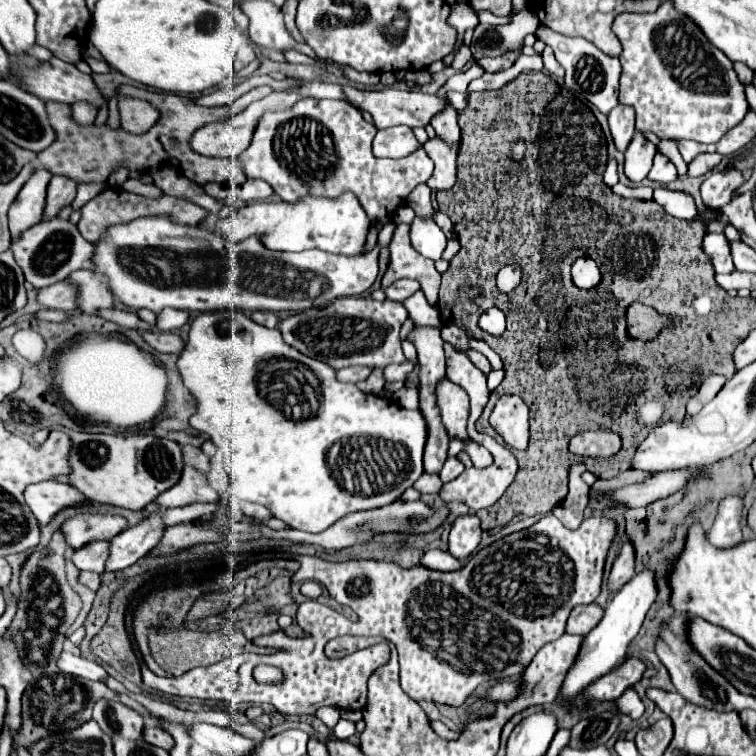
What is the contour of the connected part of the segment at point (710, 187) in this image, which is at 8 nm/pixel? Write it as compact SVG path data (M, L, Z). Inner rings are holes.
M726 166L720 172L712 172L704 178L702 186L700 186L700 194L706 206L710 208L722 208L724 204L728 204L734 196L734 192L744 184L744 176L738 168L734 166Z

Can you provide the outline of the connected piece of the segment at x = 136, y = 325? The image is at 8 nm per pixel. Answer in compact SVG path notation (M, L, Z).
M112 308L108 312L98 312L102 318L106 320L112 320L116 324L120 324L122 328L132 328L132 330L152 330L150 324L142 322L134 312L124 312L124 310L118 310L118 308Z

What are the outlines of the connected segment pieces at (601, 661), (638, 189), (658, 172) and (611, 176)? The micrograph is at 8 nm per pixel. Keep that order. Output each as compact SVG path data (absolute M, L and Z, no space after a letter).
M644 568L640 574L636 574L630 582L626 582L616 592L616 596L608 602L608 606L604 610L604 618L586 634L586 638L582 642L578 658L562 684L564 698L572 698L572 696L580 694L580 690L584 686L588 686L598 676L604 676L608 670L616 668L624 660L628 644L638 634L648 608L656 600L656 594L658 594L658 586L656 586L656 574L652 568Z
M618 182L612 190L624 198L638 198L638 200L642 200L642 198L650 200L652 198L652 188L648 188L648 186L624 186Z
M658 152L658 154L654 156L654 166L652 166L648 178L650 178L650 180L656 180L656 182L672 182L672 180L678 178L678 170L676 170L676 166L670 162L668 156L664 156L664 154Z
M608 160L606 172L604 172L604 182L608 186L614 186L618 182L618 162L616 160Z

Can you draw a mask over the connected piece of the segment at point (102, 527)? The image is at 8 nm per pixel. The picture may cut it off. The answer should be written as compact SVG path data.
M80 512L62 524L70 548L80 548L92 540L110 540L128 528L128 520L110 512Z

